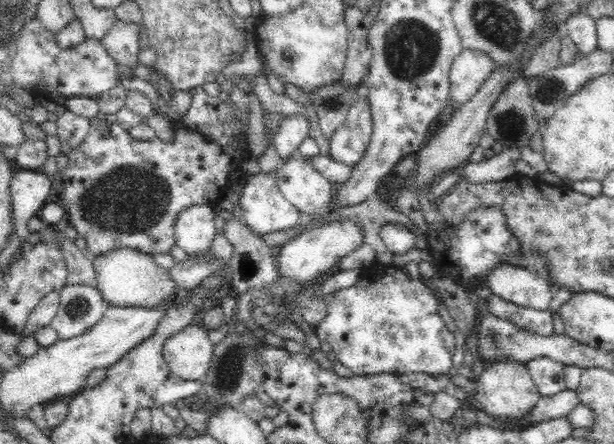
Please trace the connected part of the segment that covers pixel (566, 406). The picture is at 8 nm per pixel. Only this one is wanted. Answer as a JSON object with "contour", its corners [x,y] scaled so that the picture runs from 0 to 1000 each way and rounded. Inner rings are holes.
{"contour":[[[920,872],[915,881],[902,885],[902,890],[879,892],[870,921],[844,946],[853,953],[871,955],[879,953],[879,948],[923,939],[925,930],[941,910],[943,894],[940,881]]]}

